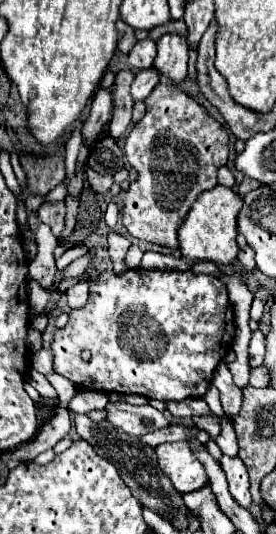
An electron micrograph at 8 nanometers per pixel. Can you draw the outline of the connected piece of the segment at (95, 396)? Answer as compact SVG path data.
M78 390L72 402L68 404L70 410L78 414L88 414L90 410L104 409L109 402L106 392L98 390Z

